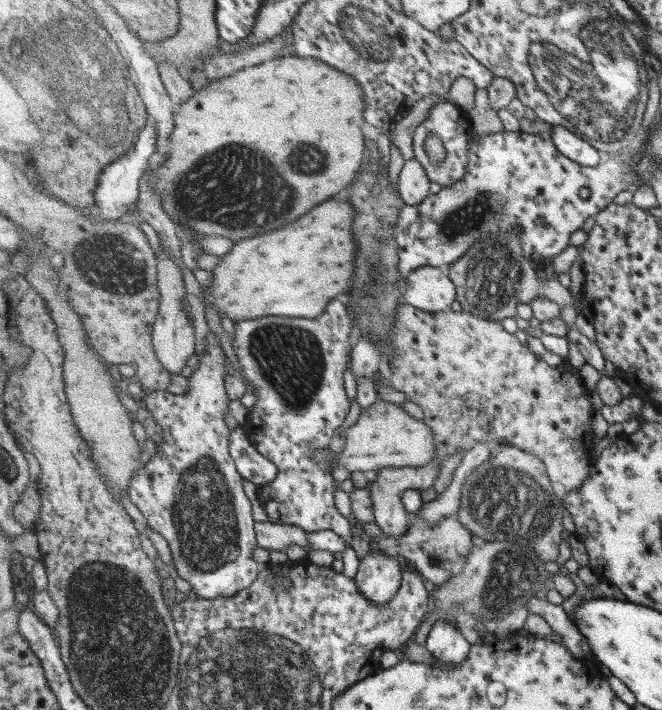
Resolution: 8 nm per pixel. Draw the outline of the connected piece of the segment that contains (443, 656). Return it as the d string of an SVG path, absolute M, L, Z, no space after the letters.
M449 620L435 621L426 638L426 648L437 660L449 664L460 664L464 662L471 651L471 644L461 634L455 624Z

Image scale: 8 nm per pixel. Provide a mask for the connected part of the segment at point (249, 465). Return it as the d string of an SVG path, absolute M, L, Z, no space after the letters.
M237 426L230 432L230 452L243 478L259 489L271 483L277 476L278 466L263 456L249 440L245 426Z

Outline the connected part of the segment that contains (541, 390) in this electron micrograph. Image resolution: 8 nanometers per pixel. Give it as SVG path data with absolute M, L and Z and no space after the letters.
M406 303L403 304L403 306L399 306L398 317L395 318L395 328L393 328L393 354L389 355L391 355L391 362L388 363L390 372L387 373L388 380L385 382L400 392L402 391L408 397L408 401L422 408L424 413L423 421L425 421L427 425L433 429L433 433L435 433L437 460L433 460L433 462L427 464L427 466L387 468L380 469L378 472L371 474L371 486L369 490L371 490L371 499L373 499L375 520L387 537L401 538L407 533L410 521L408 516L409 511L407 511L405 504L403 504L403 491L421 491L433 487L435 481L437 481L437 477L439 477L439 471L441 471L441 467L443 467L443 462L445 462L445 459L447 459L451 453L459 451L461 447L463 447L465 451L469 451L469 449L473 449L473 447L483 439L493 439L493 442L496 444L508 443L509 445L521 448L521 450L531 452L531 454L535 454L535 456L539 456L545 464L547 476L549 476L549 480L552 480L555 492L557 492L562 499L565 498L567 494L571 494L573 488L583 486L585 480L591 476L591 464L594 462L594 459L590 458L588 452L591 451L591 442L593 442L593 438L595 438L593 426L591 426L591 418L595 416L597 408L590 403L589 394L591 390L589 390L583 382L581 371L569 366L551 366L548 362L543 361L537 353L531 350L527 343L521 344L521 342L517 340L517 336L509 334L509 332L503 328L501 320L484 319L465 310L458 312L450 308L443 312L429 312Z

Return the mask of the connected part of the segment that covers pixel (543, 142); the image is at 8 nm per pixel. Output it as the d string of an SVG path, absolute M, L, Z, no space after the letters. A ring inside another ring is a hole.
M503 130L503 132L485 135L480 138L474 138L472 136L470 142L470 164L467 166L466 178L463 178L463 181L459 184L443 188L437 194L430 194L425 201L421 202L421 204L417 204L417 206L406 205L405 209L401 210L401 214L399 214L399 226L397 226L396 231L397 246L400 251L399 271L401 271L401 275L408 277L411 272L414 272L414 270L420 269L423 266L435 266L447 269L455 262L458 262L468 253L467 250L472 248L475 243L479 243L481 239L499 235L499 233L509 233L509 231L513 231L513 227L517 227L517 229L521 227L521 229L523 229L523 234L521 234L523 242L521 243L523 243L526 258L533 260L537 269L540 266L545 265L545 260L547 260L547 265L549 265L549 259L561 254L561 252L569 246L571 234L577 232L577 230L581 230L587 218L591 218L591 216L596 216L601 213L603 209L614 202L615 198L621 194L621 192L629 190L631 186L640 186L640 177L637 172L633 172L633 170L637 170L637 164L639 158L641 158L643 148L645 148L645 144L643 144L641 148L637 148L637 150L635 150L635 148L630 148L615 156L606 156L601 164L597 166L583 166L559 152L556 145L552 142L551 136L542 138L538 134L527 134L527 132L521 132L519 130L517 132L505 132ZM583 188L587 188L591 191L591 195L588 199L581 198L581 190L583 190Z

